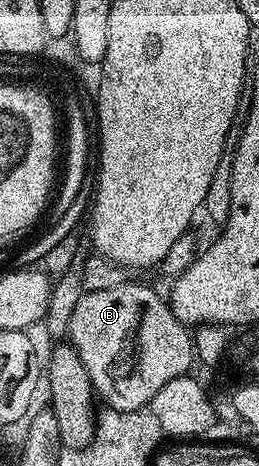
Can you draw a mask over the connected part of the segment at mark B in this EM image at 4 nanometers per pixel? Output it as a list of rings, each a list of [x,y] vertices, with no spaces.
[[[126,281],[107,290],[85,292],[73,310],[68,330],[70,345],[81,356],[96,395],[108,409],[125,413],[146,409],[169,380],[184,377],[196,357],[193,334],[173,316],[168,301],[151,287]]]

